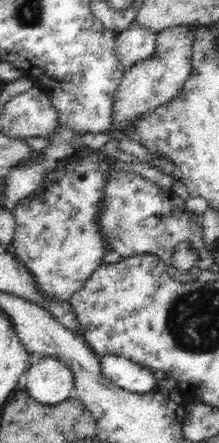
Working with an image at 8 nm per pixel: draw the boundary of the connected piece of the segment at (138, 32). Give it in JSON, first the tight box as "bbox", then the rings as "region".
{"bbox":[115,26,156,69],"region":[[[131,26],[117,34],[115,42],[117,58],[125,68],[129,69],[154,53],[156,34],[145,26]]]}

